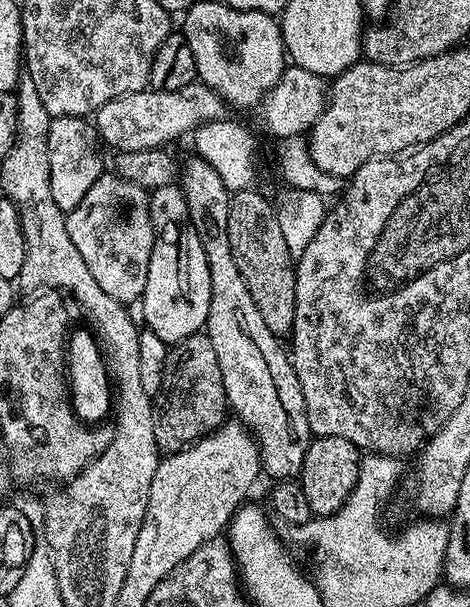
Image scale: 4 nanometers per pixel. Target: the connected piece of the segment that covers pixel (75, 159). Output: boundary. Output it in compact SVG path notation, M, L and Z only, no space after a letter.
M56 116L50 124L47 153L50 154L50 192L60 209L71 211L102 176L106 165L100 154L99 133L95 125L85 117Z

